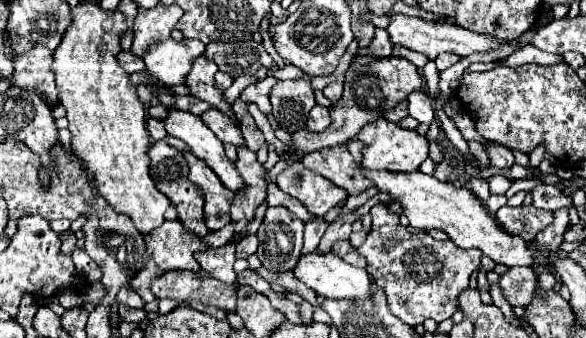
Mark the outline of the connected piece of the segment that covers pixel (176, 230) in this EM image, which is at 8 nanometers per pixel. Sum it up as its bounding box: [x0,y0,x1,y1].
[130,219,208,303]

